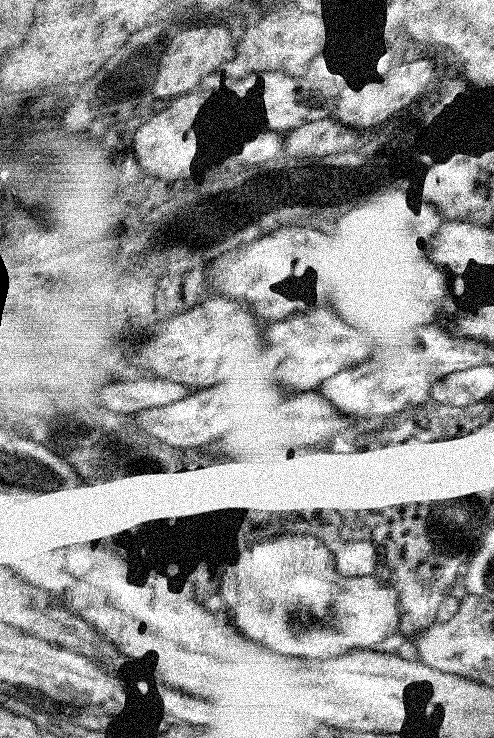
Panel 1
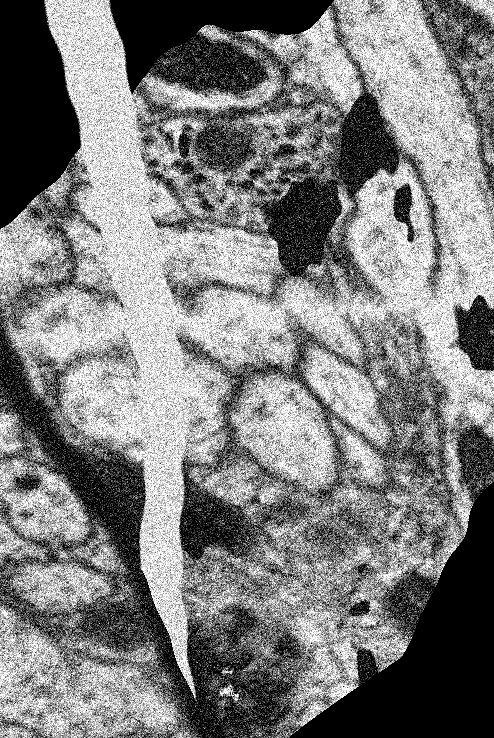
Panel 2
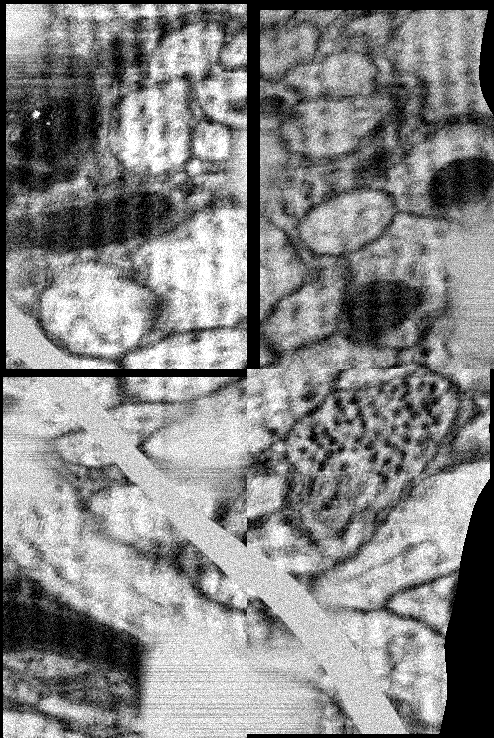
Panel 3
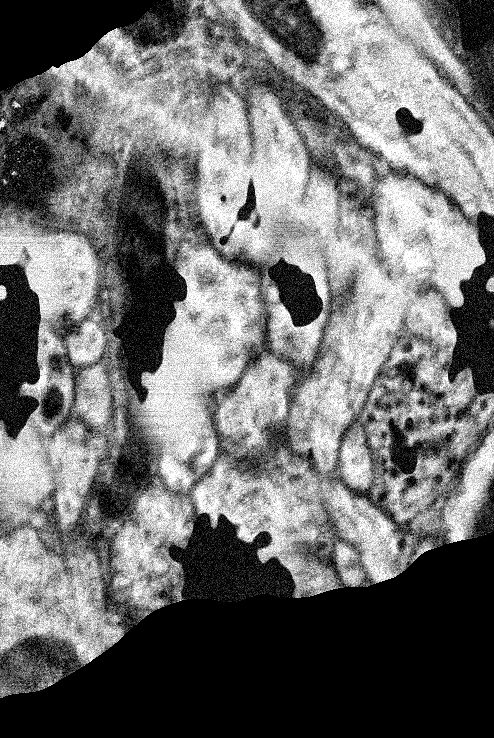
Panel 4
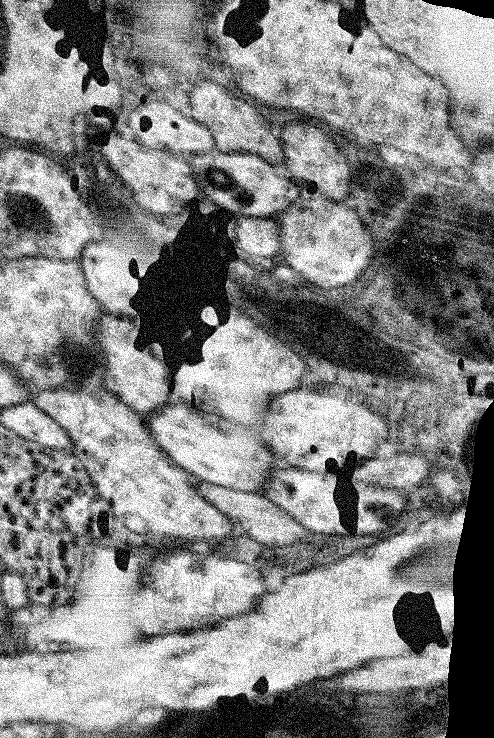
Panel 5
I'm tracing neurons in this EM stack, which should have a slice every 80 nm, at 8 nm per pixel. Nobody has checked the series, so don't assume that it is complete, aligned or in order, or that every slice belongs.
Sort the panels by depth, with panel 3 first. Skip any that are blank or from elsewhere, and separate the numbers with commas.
3, 5, 4, 2, 1

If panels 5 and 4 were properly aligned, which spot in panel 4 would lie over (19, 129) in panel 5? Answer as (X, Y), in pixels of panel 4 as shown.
(94, 592)

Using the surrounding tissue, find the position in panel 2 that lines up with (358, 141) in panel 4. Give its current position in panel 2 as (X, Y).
(418, 358)

